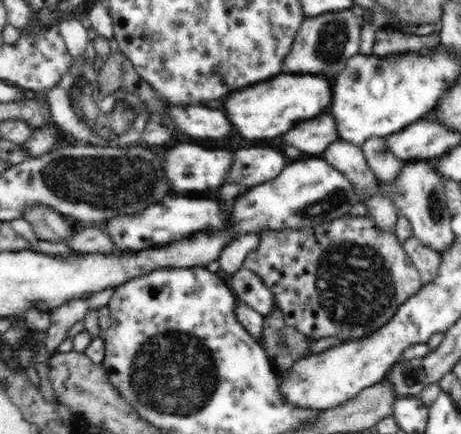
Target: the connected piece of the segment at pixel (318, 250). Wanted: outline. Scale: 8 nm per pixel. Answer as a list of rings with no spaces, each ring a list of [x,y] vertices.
[[[346,215],[331,222],[324,222],[314,227],[305,227],[300,229],[284,228],[279,230],[262,230],[257,233],[259,237],[259,245],[255,250],[247,254],[243,261],[243,266],[253,271],[261,280],[271,289],[275,299],[276,307],[280,308],[282,316],[284,316],[284,324],[288,327],[298,329],[303,335],[309,339],[317,341],[329,336],[336,336],[341,343],[346,341],[358,341],[368,337],[370,333],[376,333],[376,330],[382,329],[388,320],[396,313],[396,310],[410,297],[414,295],[420,288],[422,280],[416,266],[408,257],[402,243],[398,242],[395,232],[388,232],[376,226],[376,222],[370,216],[351,216]]]

